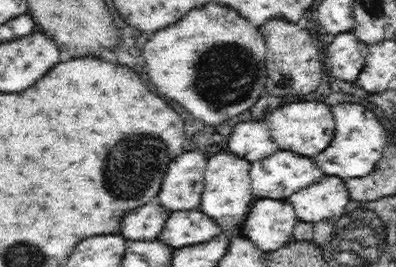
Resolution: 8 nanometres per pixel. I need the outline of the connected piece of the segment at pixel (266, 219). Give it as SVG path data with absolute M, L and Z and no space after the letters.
M258 200L244 224L244 236L248 236L262 250L278 250L288 244L298 215L290 202Z

